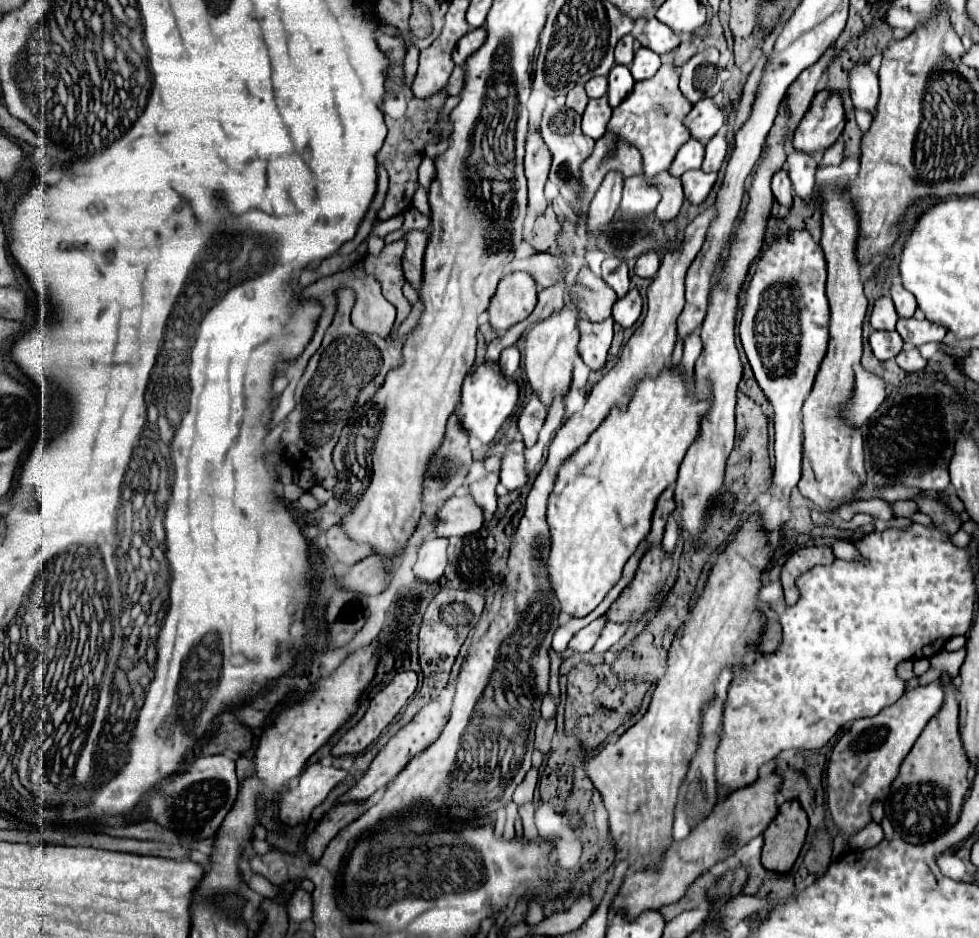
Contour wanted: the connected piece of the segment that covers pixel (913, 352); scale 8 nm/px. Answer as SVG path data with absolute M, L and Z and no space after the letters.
M906 346L906 348L896 356L896 362L898 362L898 366L900 366L904 372L920 372L920 370L924 370L924 366L926 366L926 360L920 356L918 348L914 348L914 346Z

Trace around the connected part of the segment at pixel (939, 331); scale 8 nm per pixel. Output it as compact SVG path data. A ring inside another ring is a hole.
M900 318L896 324L896 332L902 336L904 342L910 342L914 346L922 346L926 342L942 342L948 330L942 324L936 324L930 320Z

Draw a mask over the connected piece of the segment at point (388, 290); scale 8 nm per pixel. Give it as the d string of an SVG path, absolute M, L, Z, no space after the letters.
M398 240L398 242L386 244L384 250L380 252L380 256L368 254L364 258L366 272L372 274L382 284L382 292L384 292L384 296L388 296L388 300L390 300L390 294L394 294L392 288L404 286L404 282L406 282L402 264L400 264L404 250L406 250L406 240Z

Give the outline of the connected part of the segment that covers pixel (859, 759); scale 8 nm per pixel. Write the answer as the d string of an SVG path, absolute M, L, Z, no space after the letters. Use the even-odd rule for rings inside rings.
M940 680L906 690L902 698L884 708L874 718L862 718L838 740L828 762L828 806L838 830L850 838L854 832L864 828L870 818L870 806L874 800L884 798L884 790L890 788L898 774L904 756L910 752L928 720L942 708L944 692ZM890 712L890 714L884 714Z

